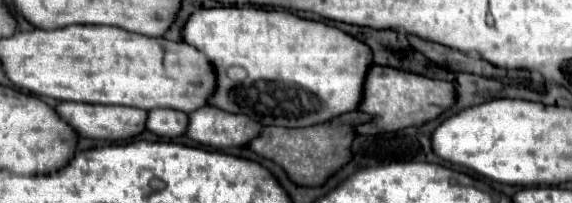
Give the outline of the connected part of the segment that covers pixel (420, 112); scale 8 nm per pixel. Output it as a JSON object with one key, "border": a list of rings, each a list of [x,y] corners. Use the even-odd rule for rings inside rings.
{"border":[[[373,65],[367,71],[365,93],[363,93],[363,101],[361,101],[359,109],[369,115],[377,115],[379,119],[375,123],[379,127],[383,127],[387,131],[399,131],[405,127],[419,127],[419,125],[425,125],[425,123],[437,119],[443,111],[453,107],[455,101],[457,101],[455,87],[447,81],[427,79],[423,75],[403,71],[403,69]]]}

